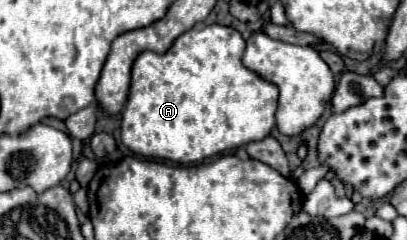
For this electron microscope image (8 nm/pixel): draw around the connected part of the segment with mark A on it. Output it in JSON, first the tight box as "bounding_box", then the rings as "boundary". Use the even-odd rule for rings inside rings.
{"bounding_box":[121,24,279,164],"boundary":[[[211,24],[195,26],[183,32],[173,46],[163,52],[141,52],[131,70],[129,100],[121,118],[121,142],[135,154],[145,158],[173,160],[177,164],[193,164],[235,146],[245,146],[253,140],[263,140],[275,126],[279,90],[247,70],[241,62],[245,40],[231,26]]]}

